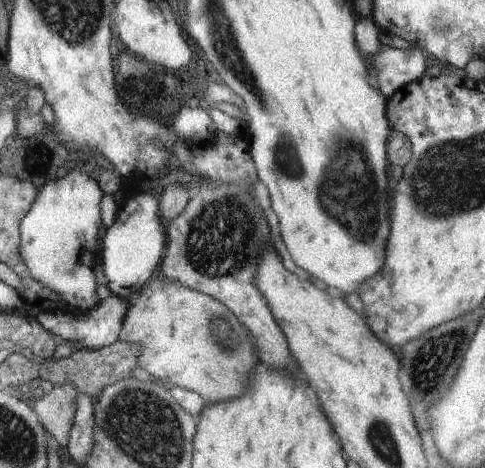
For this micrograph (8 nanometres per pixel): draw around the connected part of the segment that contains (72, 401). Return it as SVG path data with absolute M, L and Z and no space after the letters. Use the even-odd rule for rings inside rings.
M56 385L49 394L34 402L32 410L60 448L66 448L69 443L78 396L74 385Z

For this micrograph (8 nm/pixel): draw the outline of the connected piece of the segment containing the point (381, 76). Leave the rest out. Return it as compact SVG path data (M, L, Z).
M381 45L380 51L373 56L378 89L388 100L397 90L409 82L420 80L426 75L424 56L421 49L402 50L389 45Z

